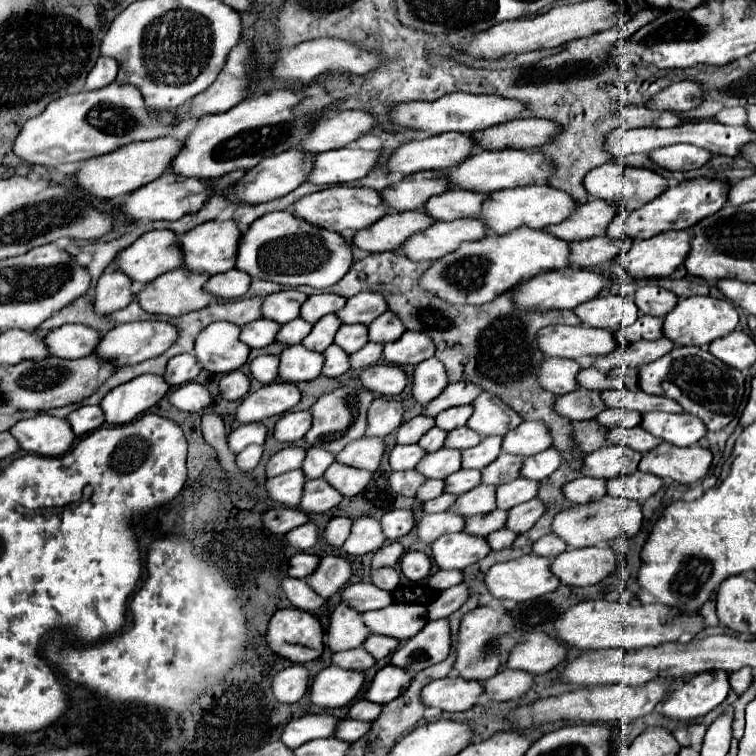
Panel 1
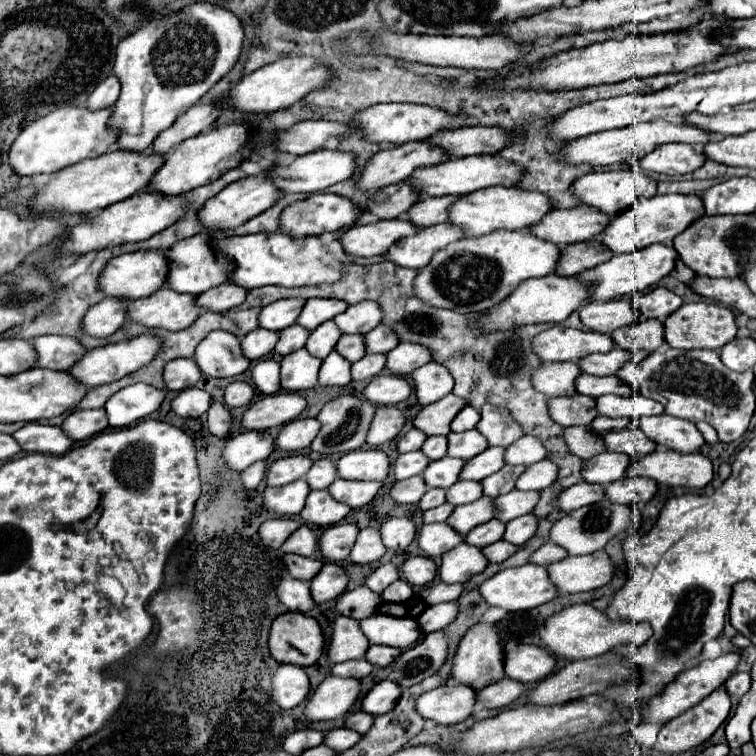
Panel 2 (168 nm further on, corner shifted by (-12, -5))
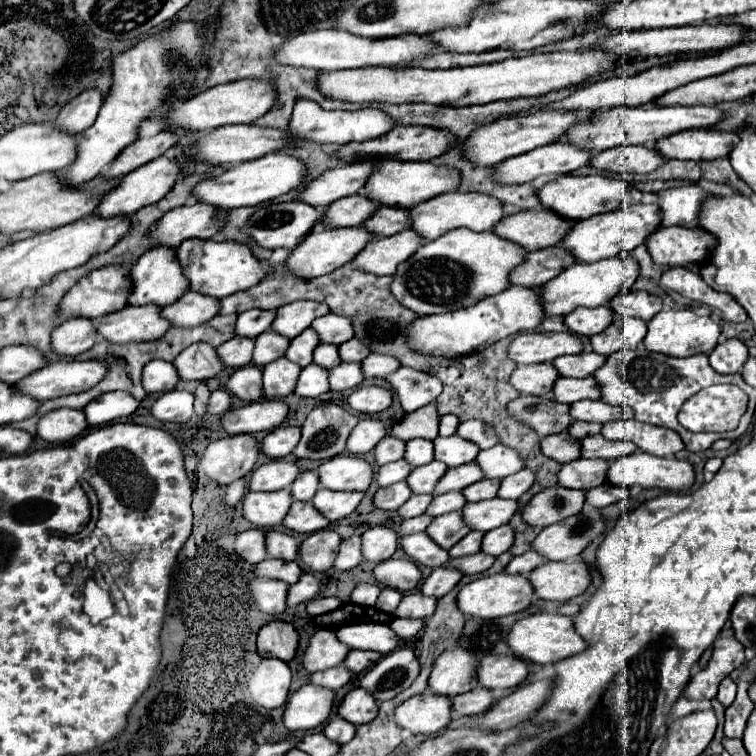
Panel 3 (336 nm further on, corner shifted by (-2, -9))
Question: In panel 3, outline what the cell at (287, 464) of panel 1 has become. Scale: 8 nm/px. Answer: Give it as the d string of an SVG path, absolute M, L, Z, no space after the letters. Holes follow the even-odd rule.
M272 460L252 472L250 490L264 490L264 492L282 490L290 486L296 480L296 476L298 476L298 466L294 462Z

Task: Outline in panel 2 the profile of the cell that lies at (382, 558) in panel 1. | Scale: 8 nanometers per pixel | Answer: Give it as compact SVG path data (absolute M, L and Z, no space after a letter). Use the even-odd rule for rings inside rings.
M382 564L378 570L374 570L368 578L366 578L366 586L376 592L376 594L382 594L382 590L386 590L392 582L396 582L400 578L398 574L398 568L394 564Z

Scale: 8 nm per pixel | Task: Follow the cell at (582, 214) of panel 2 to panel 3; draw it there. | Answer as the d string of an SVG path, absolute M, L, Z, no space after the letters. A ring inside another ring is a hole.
M526 210L504 218L494 232L526 250L540 250L560 244L564 234L570 232L570 220L550 210Z

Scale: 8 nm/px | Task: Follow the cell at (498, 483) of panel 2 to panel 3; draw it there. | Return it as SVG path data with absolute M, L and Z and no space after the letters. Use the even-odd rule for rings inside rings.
M484 478L484 480L474 482L468 488L464 488L462 494L464 494L464 498L468 502L480 502L480 500L494 498L496 492L498 492L498 488L500 488L500 480L488 480L488 478Z

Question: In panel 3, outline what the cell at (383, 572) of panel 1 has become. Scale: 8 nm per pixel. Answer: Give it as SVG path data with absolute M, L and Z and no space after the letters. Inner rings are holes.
M382 588L380 596L378 596L378 602L376 602L376 608L382 610L382 612L392 614L398 608L400 600L402 600L402 594L398 590L394 590L394 588Z

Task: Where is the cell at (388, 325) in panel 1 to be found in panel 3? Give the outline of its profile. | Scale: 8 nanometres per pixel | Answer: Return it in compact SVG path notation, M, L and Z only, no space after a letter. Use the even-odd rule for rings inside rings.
M352 338L338 348L340 348L340 358L344 362L362 362L362 358L370 354L370 348L364 342L358 342L358 338Z

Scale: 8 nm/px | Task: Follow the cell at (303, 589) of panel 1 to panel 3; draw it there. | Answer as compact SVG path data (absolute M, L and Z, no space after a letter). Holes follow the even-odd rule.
M256 578L250 584L250 592L254 596L256 606L262 612L268 614L282 614L286 606L286 594L288 594L288 584L280 580L266 580L266 578Z

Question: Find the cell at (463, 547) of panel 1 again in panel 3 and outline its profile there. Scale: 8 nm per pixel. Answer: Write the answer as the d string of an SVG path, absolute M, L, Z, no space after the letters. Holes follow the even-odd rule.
M442 564L442 566L434 568L432 574L424 580L422 594L442 598L444 594L448 594L460 582L460 578L462 578L462 572L460 570L454 570L452 566Z

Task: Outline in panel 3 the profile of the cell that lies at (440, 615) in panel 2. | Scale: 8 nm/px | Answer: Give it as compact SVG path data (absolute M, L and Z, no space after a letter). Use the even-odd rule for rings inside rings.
M396 618L396 620L392 620L392 630L396 630L396 634L400 636L400 638L412 638L412 636L416 636L420 630L422 630L422 626L424 626L424 620L416 620L416 618L412 618L412 620L408 620L408 618Z

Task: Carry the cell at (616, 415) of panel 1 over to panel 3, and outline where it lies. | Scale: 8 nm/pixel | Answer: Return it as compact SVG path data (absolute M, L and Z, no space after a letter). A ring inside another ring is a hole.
M574 422L570 428L568 428L568 434L576 440L582 440L586 436L592 436L592 434L600 434L602 430L602 424L598 422Z

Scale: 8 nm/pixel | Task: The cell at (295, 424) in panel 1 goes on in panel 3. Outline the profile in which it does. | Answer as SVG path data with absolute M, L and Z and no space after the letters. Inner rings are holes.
M296 426L274 428L262 440L262 452L268 458L284 458L284 456L288 456L296 448L298 438L300 438L300 428L296 428Z

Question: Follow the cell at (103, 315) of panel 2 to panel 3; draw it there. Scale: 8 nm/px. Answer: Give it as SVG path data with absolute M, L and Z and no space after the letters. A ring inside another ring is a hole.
M70 318L54 328L52 348L60 356L78 356L96 344L98 332L88 318Z

